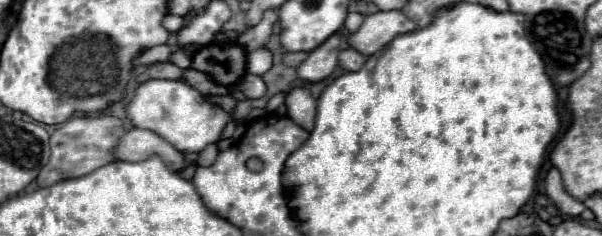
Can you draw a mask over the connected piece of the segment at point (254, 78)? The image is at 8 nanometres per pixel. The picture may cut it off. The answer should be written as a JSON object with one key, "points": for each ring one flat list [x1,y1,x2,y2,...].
{"points":[[245,73,239,83,229,87,229,91,241,91,249,99,259,99,259,97,265,95,265,83,263,83,263,79,259,75]]}

